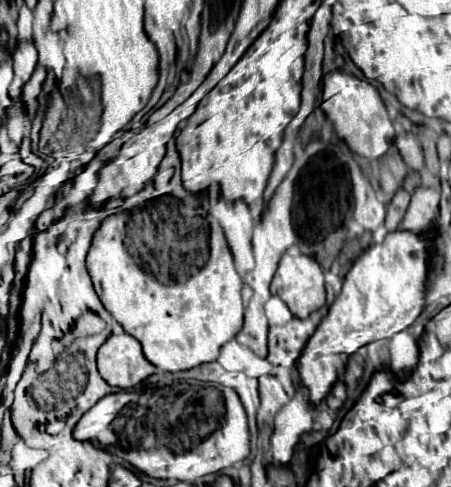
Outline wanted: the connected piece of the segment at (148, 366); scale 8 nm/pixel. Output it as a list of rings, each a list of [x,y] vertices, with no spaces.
[[[111,334],[97,354],[101,378],[121,390],[129,390],[155,374],[155,366],[143,356],[139,340],[129,334]]]

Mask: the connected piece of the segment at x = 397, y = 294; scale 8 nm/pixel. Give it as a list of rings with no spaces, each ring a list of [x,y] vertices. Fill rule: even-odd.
[[[389,232],[381,244],[373,244],[355,260],[343,280],[341,294],[335,298],[327,316],[295,362],[299,384],[307,390],[309,402],[315,408],[343,376],[351,352],[357,352],[369,342],[391,338],[417,320],[425,304],[425,278],[425,244],[423,238],[413,232]]]

